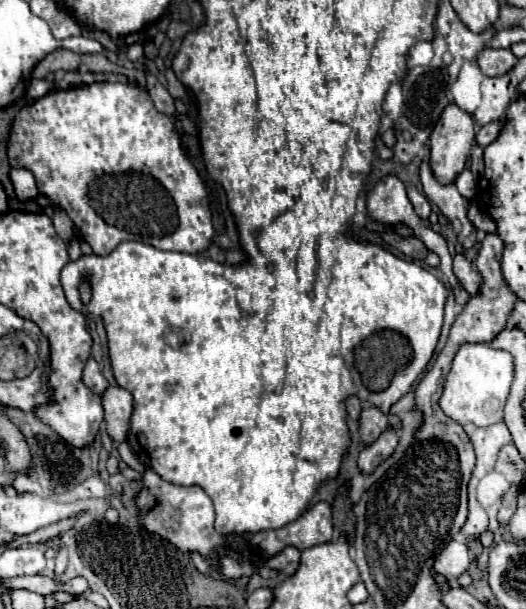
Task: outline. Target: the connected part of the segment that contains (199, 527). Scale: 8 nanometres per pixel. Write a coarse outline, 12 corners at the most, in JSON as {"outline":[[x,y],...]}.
{"outline":[[152,468],[136,498],[148,532],[184,554],[218,558],[228,582],[242,576],[214,548],[214,506],[200,486],[162,480]]}

